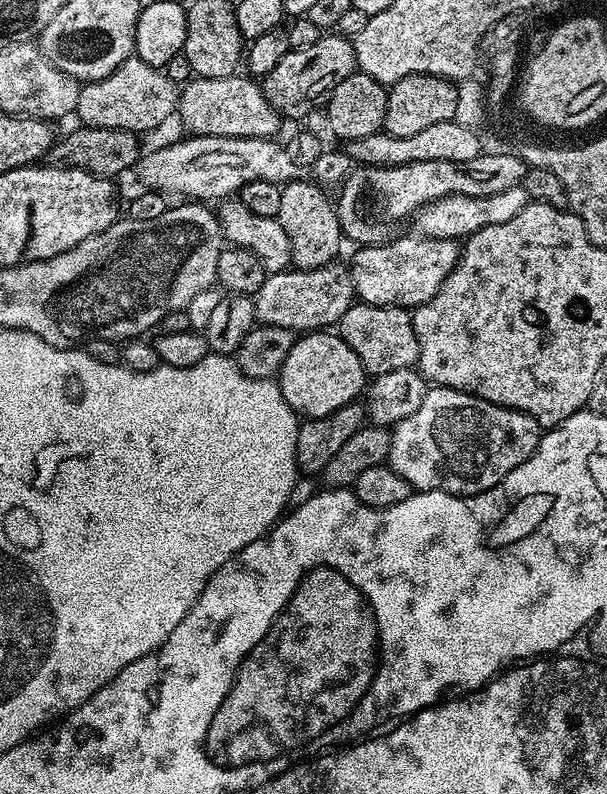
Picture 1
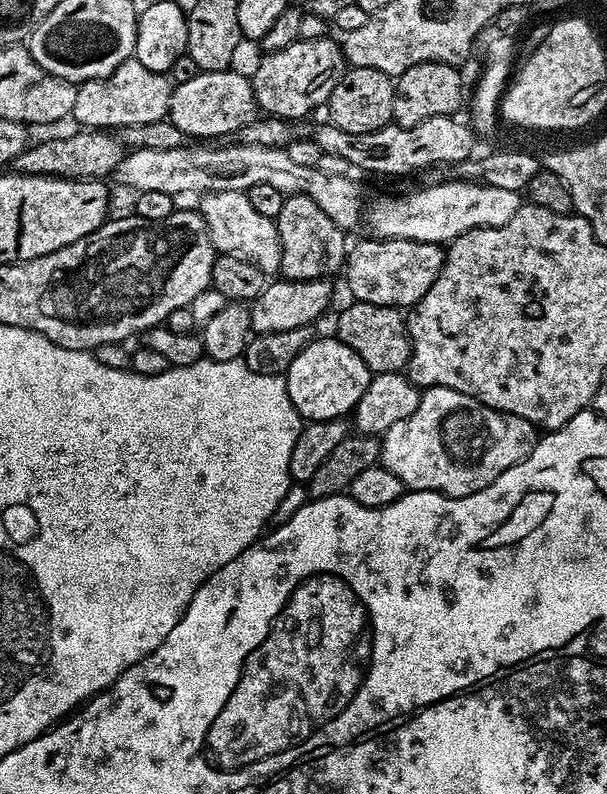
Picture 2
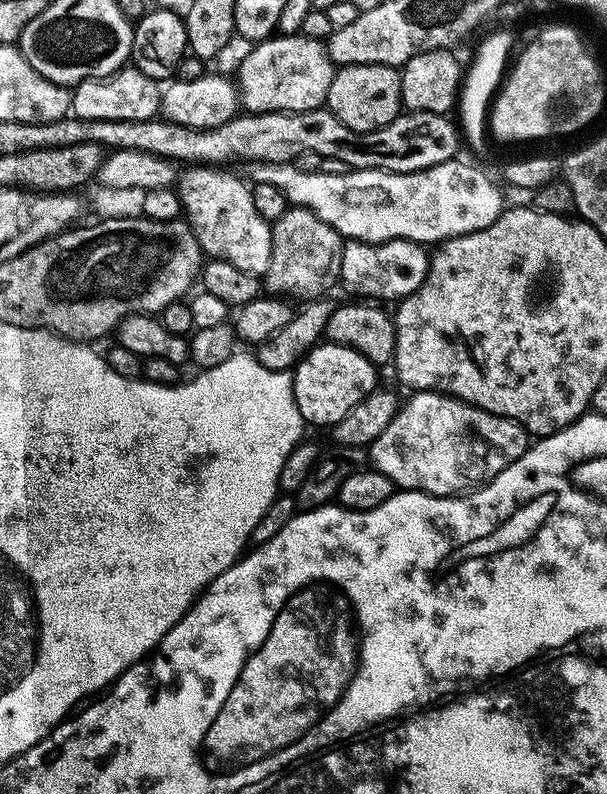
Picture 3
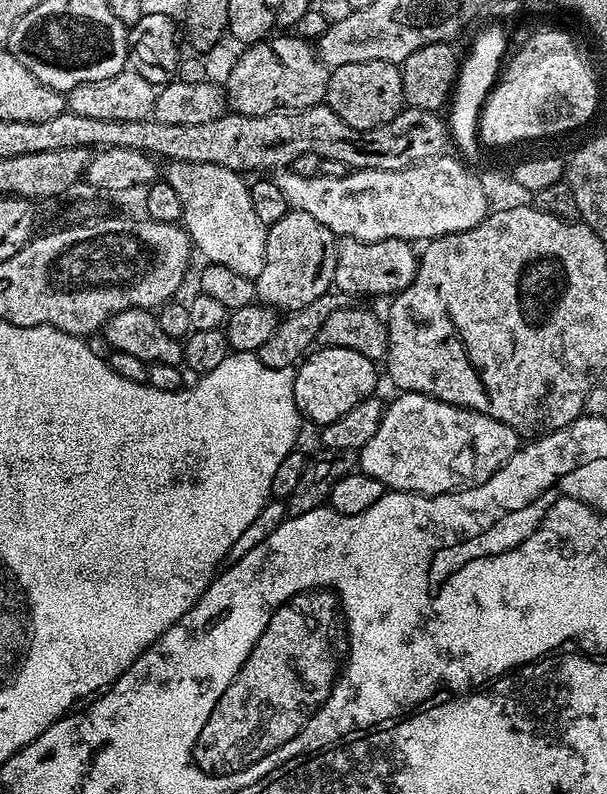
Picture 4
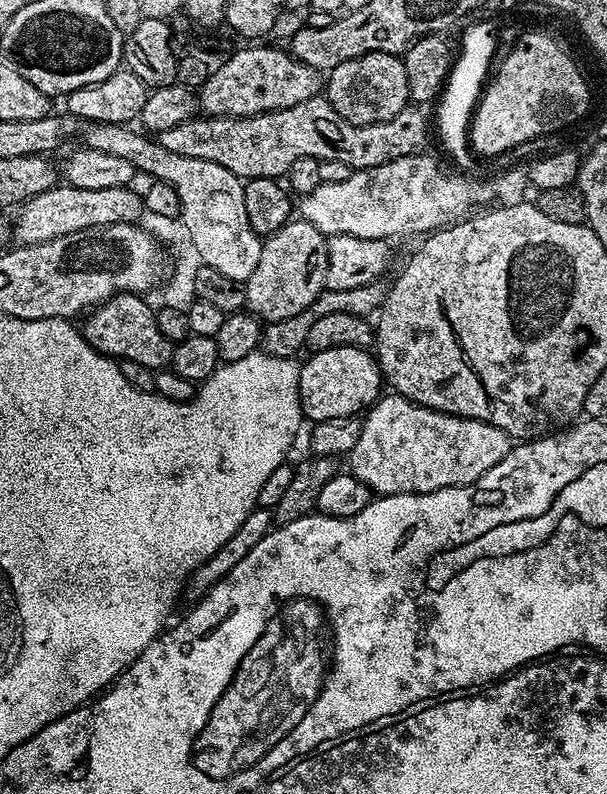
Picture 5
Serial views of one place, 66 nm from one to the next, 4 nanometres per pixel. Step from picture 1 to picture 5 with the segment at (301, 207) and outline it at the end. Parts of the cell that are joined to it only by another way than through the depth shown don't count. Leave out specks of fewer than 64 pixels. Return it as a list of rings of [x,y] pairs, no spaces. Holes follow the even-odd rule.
[[[289,220],[274,235],[264,240],[254,274],[243,281],[247,311],[270,324],[282,318],[294,318],[294,314],[302,314],[302,310],[309,308],[325,291],[327,261],[328,241],[324,233],[305,220]]]

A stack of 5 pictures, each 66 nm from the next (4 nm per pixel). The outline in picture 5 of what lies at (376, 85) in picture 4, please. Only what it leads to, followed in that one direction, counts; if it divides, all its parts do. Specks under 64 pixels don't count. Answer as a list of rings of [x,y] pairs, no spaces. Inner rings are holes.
[[[371,52],[350,58],[350,62],[342,62],[342,66],[327,73],[326,98],[334,110],[338,110],[338,114],[351,124],[377,124],[392,120],[394,114],[410,104],[404,61],[395,52]]]

